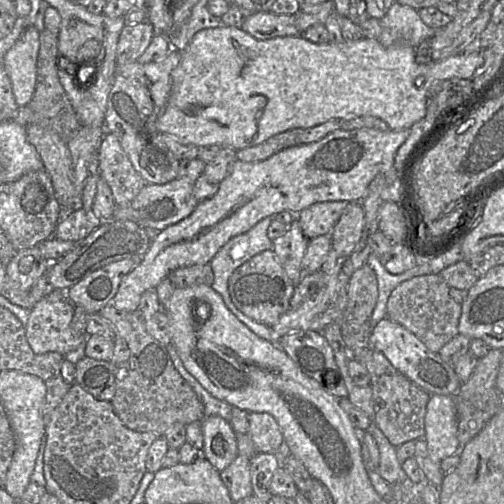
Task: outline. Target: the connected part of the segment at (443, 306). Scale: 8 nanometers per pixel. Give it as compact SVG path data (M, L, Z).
M438 274L421 275L403 281L388 298L386 317L412 332L430 351L438 353L459 334L461 304L450 296L449 289L448 284Z

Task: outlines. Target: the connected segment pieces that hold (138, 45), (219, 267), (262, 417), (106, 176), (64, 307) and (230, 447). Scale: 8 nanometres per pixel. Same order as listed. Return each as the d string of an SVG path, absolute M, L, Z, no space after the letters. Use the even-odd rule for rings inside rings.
M147 20L137 24L126 23L117 44L116 66L137 61L155 34L153 26Z
M269 216L259 221L249 231L237 235L231 238L224 246L222 246L215 256L210 261L212 267L214 281L211 287L221 295L227 308L243 323L245 324L255 335L265 339L273 344L278 344L282 338L276 334L272 327L266 326L262 323L256 322L253 319L246 316L241 312L233 303L228 289L228 281L233 272L244 264L246 261L254 257L255 255L273 248L273 241L267 236L267 230L275 216Z
M249 412L248 421L250 436L257 452L276 453L284 441L276 419L268 413Z
M106 132L98 153L99 176L102 177L113 193L117 206L126 206L147 184L147 182L135 170L127 153L121 146L118 136L111 132Z
M52 290L35 304L30 310L28 322L25 326L27 341L36 354L58 352L66 356L75 350L83 341L87 342L85 331L75 332L71 329L74 316L74 305L65 297L66 290Z
M205 416L202 420L203 452L218 472L228 467L238 455L235 432L220 416Z

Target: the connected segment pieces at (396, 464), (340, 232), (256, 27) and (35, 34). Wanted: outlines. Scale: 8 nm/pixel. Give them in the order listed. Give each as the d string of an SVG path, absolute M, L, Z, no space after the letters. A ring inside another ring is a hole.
M372 421L367 430L374 437L380 453L379 474L389 484L402 483L408 479L407 474L402 469L402 463L398 460L396 449L383 434L380 428Z
M349 202L331 233L331 246L340 256L347 258L362 236L365 214L361 202Z
M272 12L253 13L244 19L240 28L258 40L301 35L294 15L278 15Z
M35 26L26 28L4 56L4 68L11 81L13 95L19 107L28 105L35 92L39 37L40 32Z

